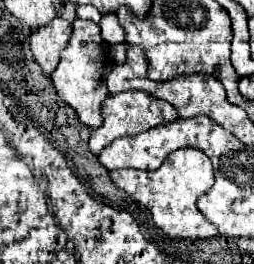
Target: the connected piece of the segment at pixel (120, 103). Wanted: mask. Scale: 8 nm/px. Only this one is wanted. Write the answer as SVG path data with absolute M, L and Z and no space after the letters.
M127 91L127 93L119 93L119 95L109 95L105 101L103 101L103 127L95 129L91 133L91 139L89 139L89 149L93 155L99 155L99 151L103 147L107 147L109 143L113 143L115 139L119 137L125 137L125 135L139 135L151 127L157 127L157 125L167 125L175 119L179 119L175 107L171 107L167 101L163 99L157 99L153 95L147 95L145 91Z

